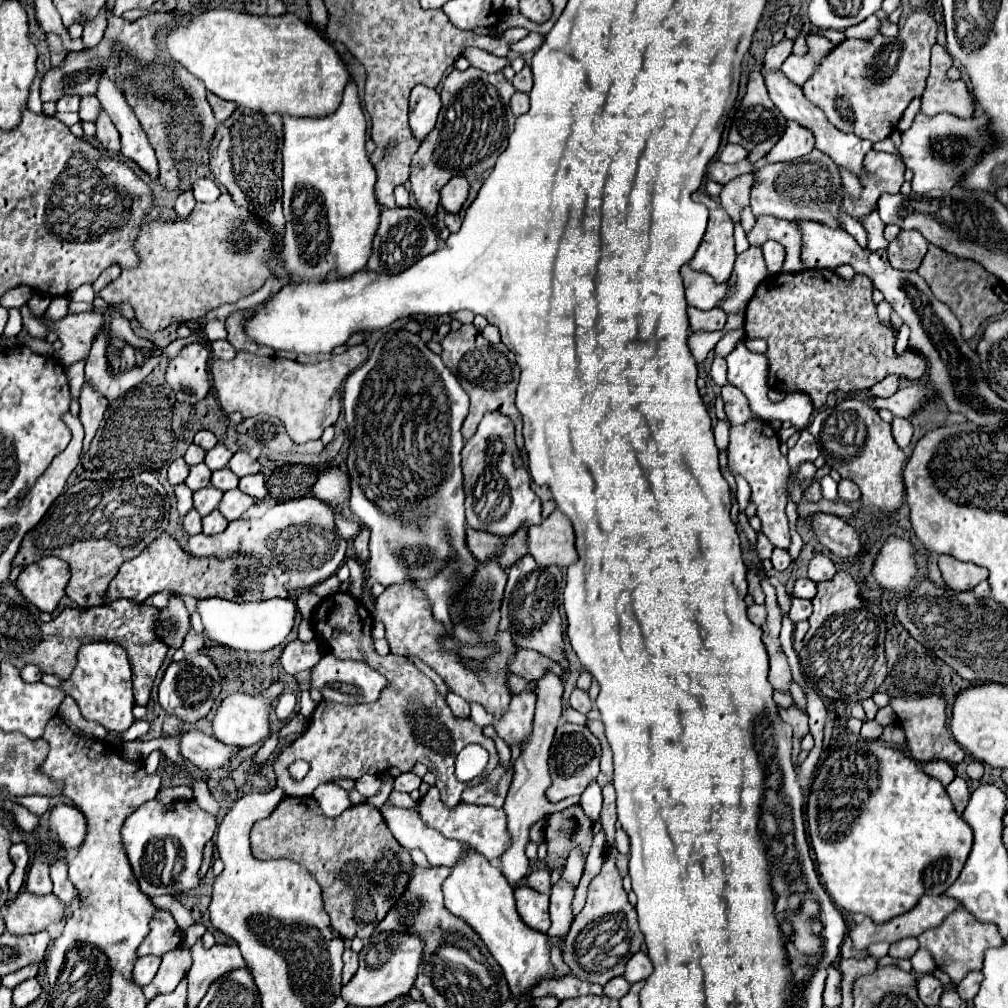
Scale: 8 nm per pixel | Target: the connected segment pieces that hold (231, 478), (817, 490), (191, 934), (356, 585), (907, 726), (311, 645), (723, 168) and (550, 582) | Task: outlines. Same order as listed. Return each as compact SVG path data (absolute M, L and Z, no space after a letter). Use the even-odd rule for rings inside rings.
M222 468L222 470L212 472L212 482L210 484L214 488L226 492L226 490L232 490L232 488L238 486L238 476L230 468Z
M812 480L812 484L806 488L804 500L806 502L818 502L818 500L822 500L822 488L820 488L818 480Z
M195 923L184 931L183 946L190 949L197 939L201 938L206 932L206 927L202 923Z
M354 558L347 559L345 563L350 571L350 580L352 580L352 588L350 588L349 591L354 598L356 598L357 600L361 600L361 588L365 580L362 565L360 565L360 563Z
M934 694L934 696L924 696L924 698L894 698L890 706L894 708L898 722L906 734L908 752L912 754L916 762L944 760L956 766L964 760L964 750L956 744L950 730L946 728L946 698L944 696Z
M294 640L294 642L286 644L286 648L280 656L280 664L286 674L294 676L298 672L310 670L320 658L322 658L322 646L318 640L312 640L312 642Z
M714 160L710 166L708 166L708 180L714 180L714 182L720 182L720 184L726 184L728 180L740 176L742 172L750 172L754 170L756 164L750 162L750 160L742 160L738 164L722 164L720 160Z
M530 554L522 556L516 564L510 566L508 570L508 584L504 590L502 598L502 618L498 628L508 630L512 634L512 640L518 648L528 648L536 650L554 662L564 666L564 674L560 676L562 684L566 684L570 676L570 666L564 650L564 636L562 636L562 618L558 612L558 590L562 590L562 570L558 566L550 568L540 568ZM514 622L518 626L514 626Z

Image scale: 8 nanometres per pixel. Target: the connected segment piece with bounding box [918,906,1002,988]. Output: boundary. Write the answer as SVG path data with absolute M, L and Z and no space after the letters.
M960 906L942 922L942 926L926 930L922 936L918 936L918 942L922 948L926 948L932 954L936 968L940 968L942 972L946 972L950 976L950 986L954 988L968 972L982 970L984 952L990 946L998 946L1002 942L1002 938L994 924L978 922L974 916L970 916L970 912L966 912L966 908Z

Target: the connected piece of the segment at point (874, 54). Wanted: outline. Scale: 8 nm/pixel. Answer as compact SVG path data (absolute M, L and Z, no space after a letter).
M918 10L908 16L896 38L878 34L872 40L850 38L836 44L814 76L802 86L804 96L822 108L826 118L842 132L854 132L858 138L880 142L896 130L906 106L916 96L922 96L934 44L936 22L928 12Z

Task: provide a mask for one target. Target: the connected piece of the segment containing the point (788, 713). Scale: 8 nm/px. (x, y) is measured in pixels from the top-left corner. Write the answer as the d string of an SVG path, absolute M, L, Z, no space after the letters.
M792 704L790 708L786 708L786 710L778 708L778 712L780 712L782 720L788 722L788 724L792 726L792 730L794 730L794 752L792 752L792 762L794 762L794 768L798 768L800 742L802 742L802 738L808 734L808 716L806 716L802 710L798 710L794 704Z

